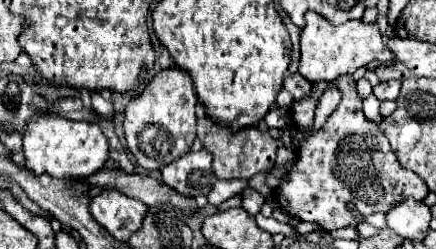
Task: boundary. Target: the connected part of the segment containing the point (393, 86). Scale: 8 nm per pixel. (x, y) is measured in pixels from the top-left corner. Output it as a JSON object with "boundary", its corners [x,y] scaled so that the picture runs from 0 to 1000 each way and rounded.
{"boundary":[[[890,321],[890,329],[872,329],[858,353],[858,386],[881,410],[881,402],[908,402],[917,378],[917,329],[913,321]]]}

